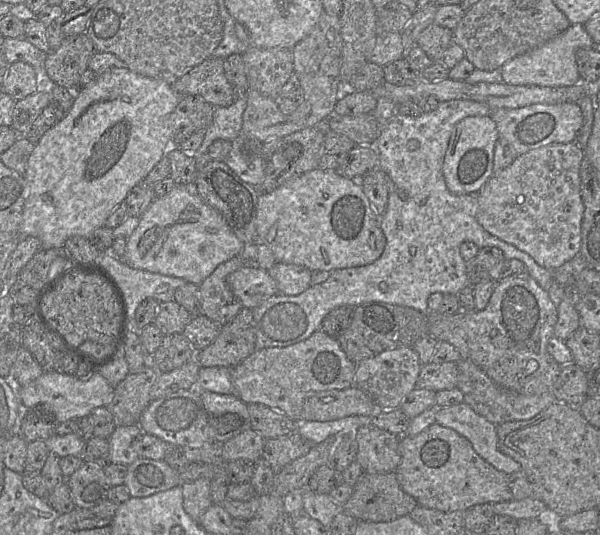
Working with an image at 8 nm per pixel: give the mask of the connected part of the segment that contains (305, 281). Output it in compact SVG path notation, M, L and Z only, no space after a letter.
M276 263L268 272L275 280L279 294L297 296L311 286L312 271L303 266Z

